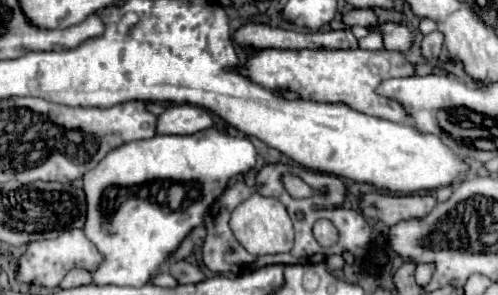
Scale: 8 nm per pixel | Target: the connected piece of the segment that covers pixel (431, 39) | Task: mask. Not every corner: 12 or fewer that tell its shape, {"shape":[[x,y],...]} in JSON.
{"shape":[[440,32],[424,36],[420,56],[438,58],[444,36]]}

